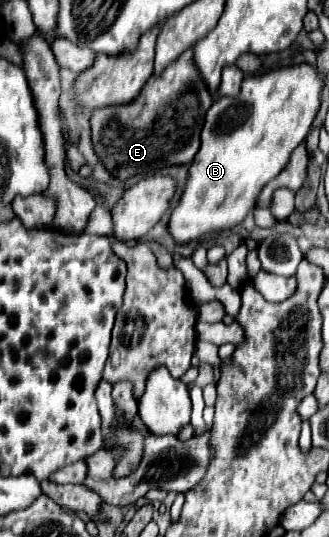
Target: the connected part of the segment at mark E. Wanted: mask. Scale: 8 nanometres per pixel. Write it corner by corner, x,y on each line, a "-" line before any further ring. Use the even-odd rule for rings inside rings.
191,50
183,52
159,76
151,76
137,102
99,108
91,116
93,150
105,170
125,182
133,176
151,176
167,166
185,166
199,150
199,134
213,98
201,80

